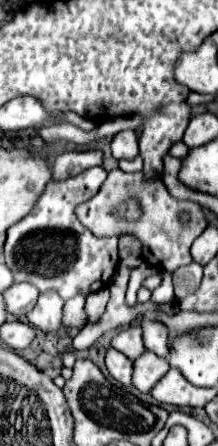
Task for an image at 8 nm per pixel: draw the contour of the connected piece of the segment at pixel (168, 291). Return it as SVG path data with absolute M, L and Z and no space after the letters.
M162 269L159 271L162 276L162 282L159 287L152 291L151 301L165 304L174 299L174 286L172 282L172 273Z

